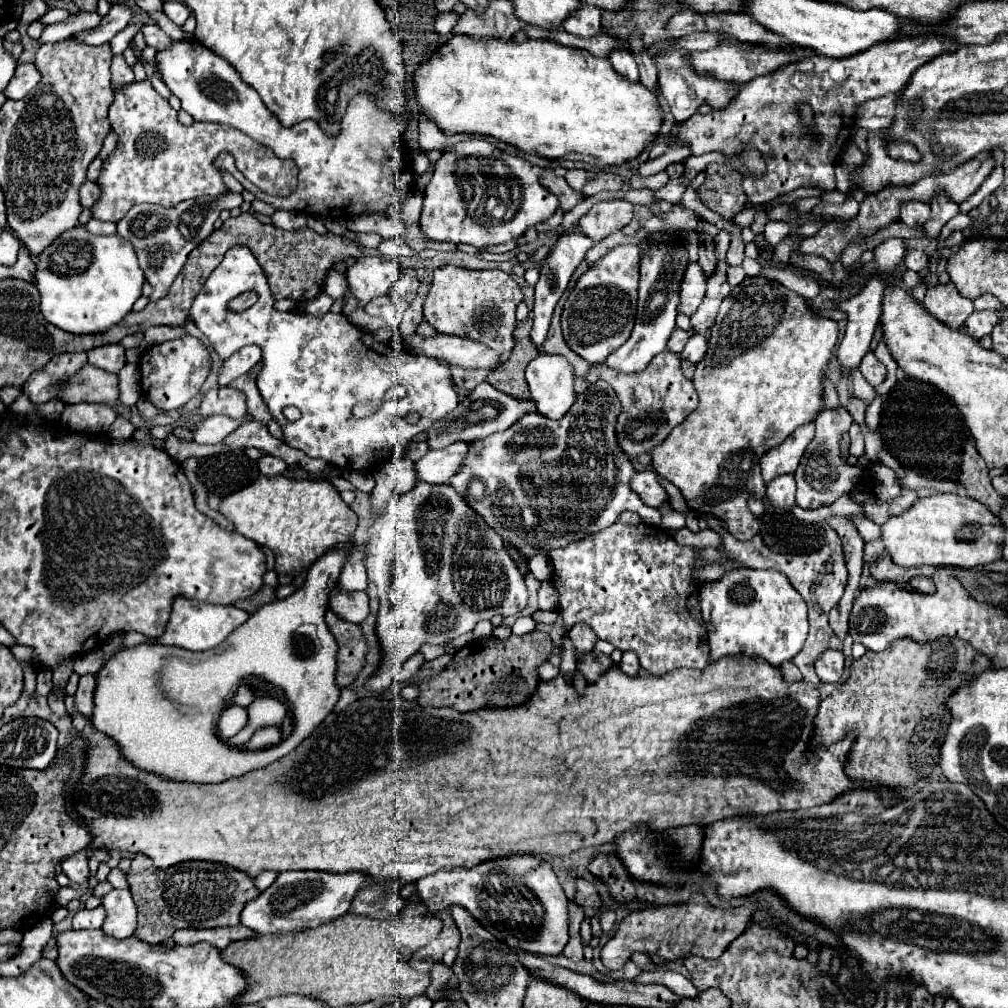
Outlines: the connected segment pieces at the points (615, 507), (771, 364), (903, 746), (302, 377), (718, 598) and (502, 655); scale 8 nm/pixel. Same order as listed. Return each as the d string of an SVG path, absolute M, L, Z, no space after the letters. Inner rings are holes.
M595 382L577 396L575 404L561 420L551 420L533 412L519 418L509 430L469 442L469 458L465 458L449 484L507 544L515 546L521 554L527 558L533 554L549 554L553 548L567 546L569 542L577 542L587 534L611 526L623 510L631 510L633 502L641 500L629 488L635 468L617 446L613 426L619 412L621 404L613 388L607 382Z
M757 276L745 278L731 290L709 334L707 356L697 364L693 376L699 404L685 422L671 430L661 446L653 448L651 464L659 478L669 480L681 490L689 510L725 520L737 540L747 540L759 534L759 518L751 514L747 500L761 500L765 496L765 482L759 472L761 454L785 442L797 426L813 422L821 412L823 370L837 344L839 328L829 318L817 318L805 300L783 284Z
M957 636L929 644L901 638L883 652L867 650L859 660L853 660L849 680L821 700L813 746L833 744L845 738L847 732L857 730L857 740L845 764L849 778L881 782L895 788L915 784L939 764L939 750L951 718L943 702L971 674L979 674L989 666L989 656L977 652Z
M235 246L207 278L193 302L191 318L223 360L247 344L263 348L263 368L257 374L257 386L273 418L281 424L289 446L303 450L311 458L341 464L341 456L349 462L353 454L381 454L395 446L405 448L413 436L457 408L453 376L445 362L381 344L371 334L355 328L343 314L327 312L317 318L277 312L273 302L267 278L255 256L247 246ZM247 290L255 290L259 300L245 312L227 312L227 302ZM369 400L379 402L377 412L367 418L353 418L353 406ZM285 406L297 406L303 412L301 418L289 422L283 416ZM407 412L419 412L418 423L407 424Z
M739 566L715 582L705 582L701 596L711 604L711 628L707 632L711 660L745 654L763 658L771 666L781 666L803 648L807 638L807 604L783 572Z
M533 630L525 636L511 636L507 640L499 640L495 636L473 640L463 646L451 662L439 672L435 678L429 678L419 684L419 700L421 706L449 706L457 712L473 712L479 708L505 708L519 706L527 702L539 684L537 664L547 660L553 652L553 642L549 634L541 630Z

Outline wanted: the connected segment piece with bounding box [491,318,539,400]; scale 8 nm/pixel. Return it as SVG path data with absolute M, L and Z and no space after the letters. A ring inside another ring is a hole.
M531 318L519 322L519 326L515 328L515 348L511 352L511 358L493 372L497 382L491 384L495 390L501 390L503 394L509 394L519 400L529 398L529 388L525 382L525 366L539 354L539 350L533 346L529 338L529 330L531 330ZM527 342L529 342L529 352L527 352Z

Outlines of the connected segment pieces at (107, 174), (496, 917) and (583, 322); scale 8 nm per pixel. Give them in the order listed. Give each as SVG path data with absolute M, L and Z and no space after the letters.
M149 80L133 82L131 86L117 90L115 102L109 108L109 120L111 120L111 128L119 136L119 142L117 142L117 148L109 154L109 158L103 162L103 170L97 180L101 188L101 196L91 208L91 216L97 220L119 222L129 212L131 206L141 202L175 206L177 202L199 198L199 196L217 198L225 194L227 186L221 178L221 172L213 166L215 156L221 152L231 152L236 159L238 169L263 192L291 194L297 188L297 166L291 160L279 160L267 146L253 142L253 138L249 138L247 134L241 134L237 128L231 128L225 124L213 124L213 122L193 122L191 126L179 124L177 112L169 106L169 102L165 102L153 90Z
M513 856L483 862L471 870L455 868L417 880L417 896L431 914L441 914L451 906L463 906L481 926L511 950L559 956L569 940L567 896L547 862L535 856Z
M615 246L597 260L571 290L563 314L561 330L569 348L589 364L601 364L605 358L627 342L637 312L639 284L639 246Z

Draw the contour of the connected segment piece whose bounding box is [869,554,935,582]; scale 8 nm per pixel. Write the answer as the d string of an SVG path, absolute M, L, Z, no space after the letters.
M889 554L879 556L871 566L869 574L875 580L891 580L891 582L909 582L913 576L931 576L935 572L933 566L921 566L921 568L901 568L889 560Z

